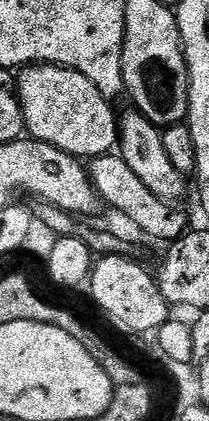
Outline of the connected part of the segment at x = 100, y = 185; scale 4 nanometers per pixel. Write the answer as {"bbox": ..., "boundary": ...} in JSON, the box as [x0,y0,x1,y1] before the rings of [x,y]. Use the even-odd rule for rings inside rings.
{"bbox":[87,155,190,243],"boundary":[[[120,155],[92,158],[88,162],[87,168],[89,179],[95,187],[98,198],[104,204],[106,201],[115,212],[122,213],[135,228],[142,229],[147,236],[154,237],[157,241],[165,241],[164,243],[172,243],[185,236],[190,225],[188,215],[180,209],[182,206],[159,199],[159,195],[147,191],[147,187],[143,187],[143,183],[139,183],[135,171],[131,171],[131,167],[127,167],[127,163]]]}

